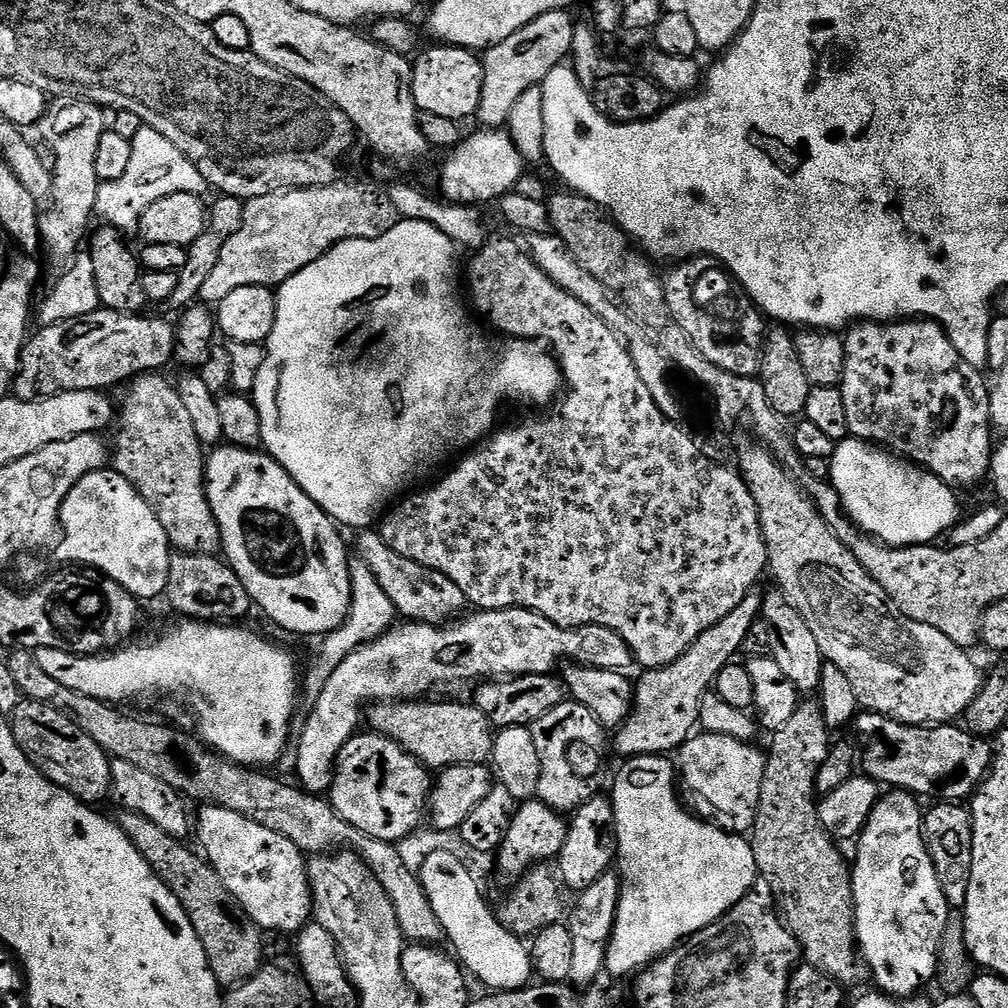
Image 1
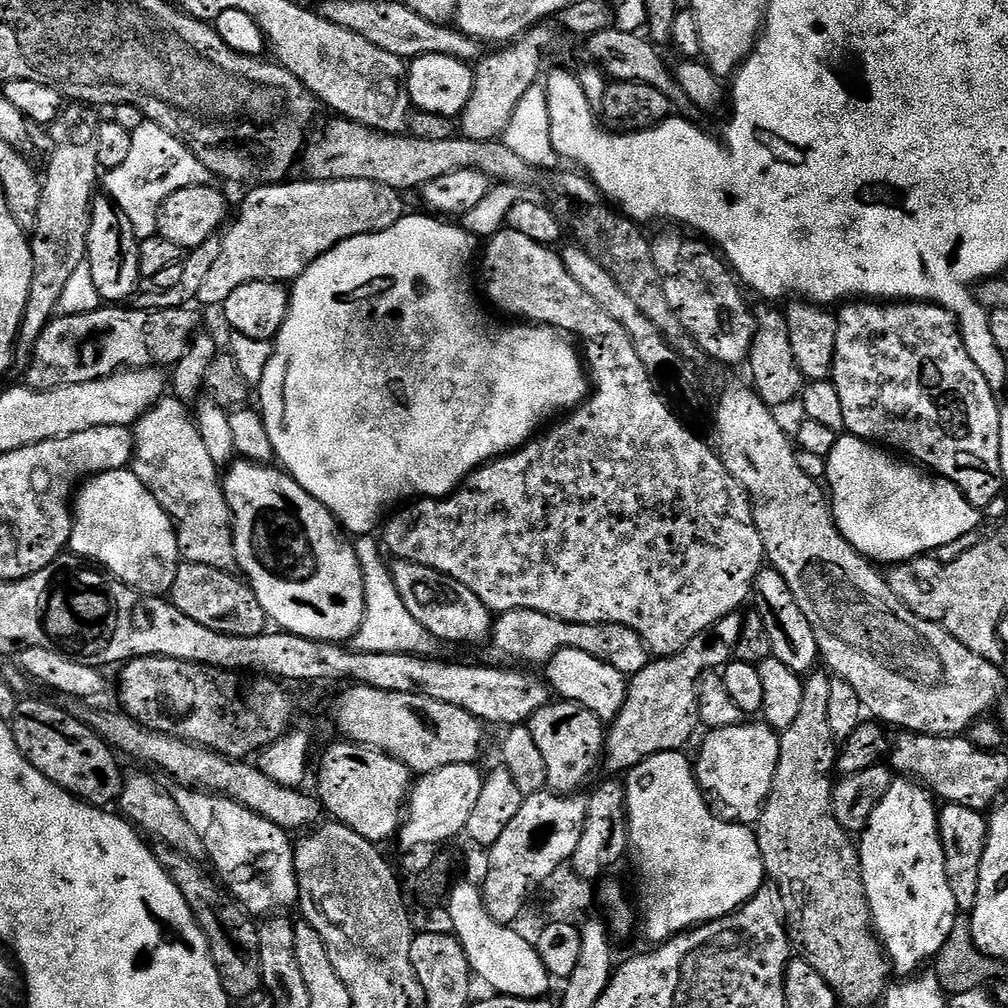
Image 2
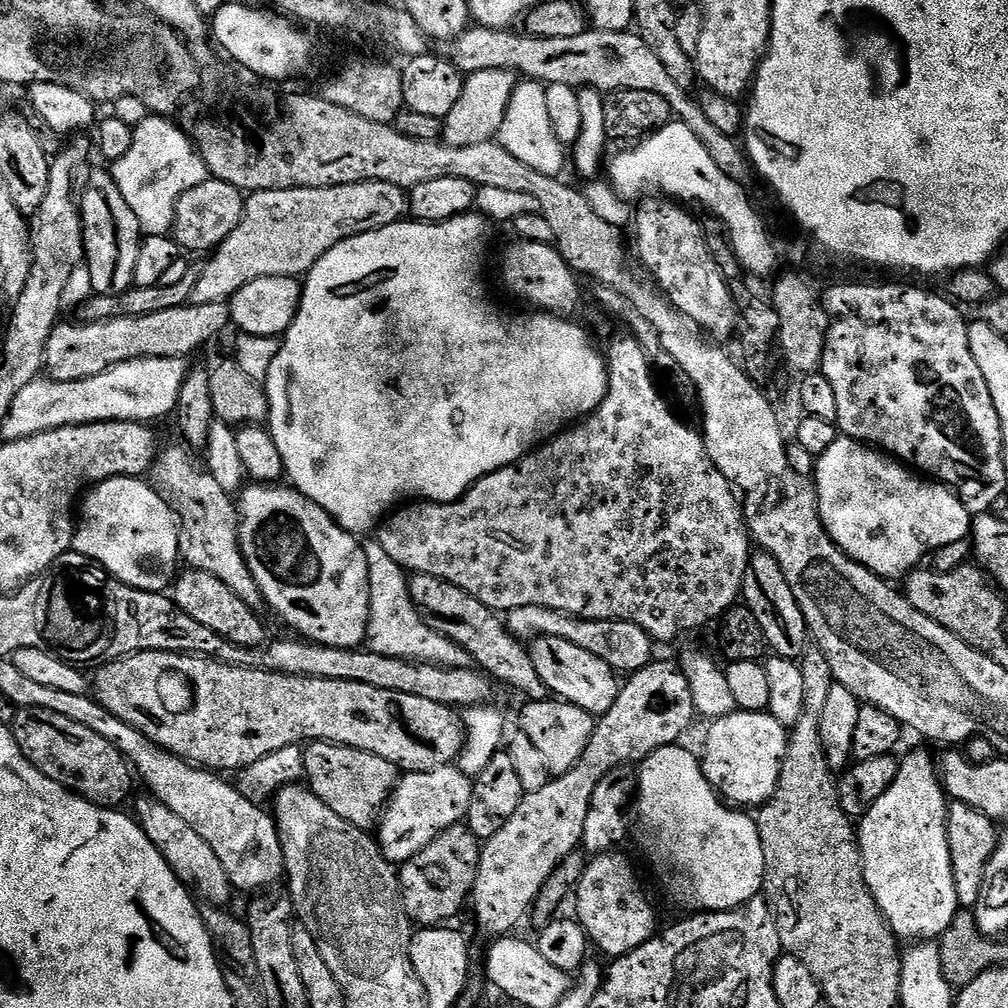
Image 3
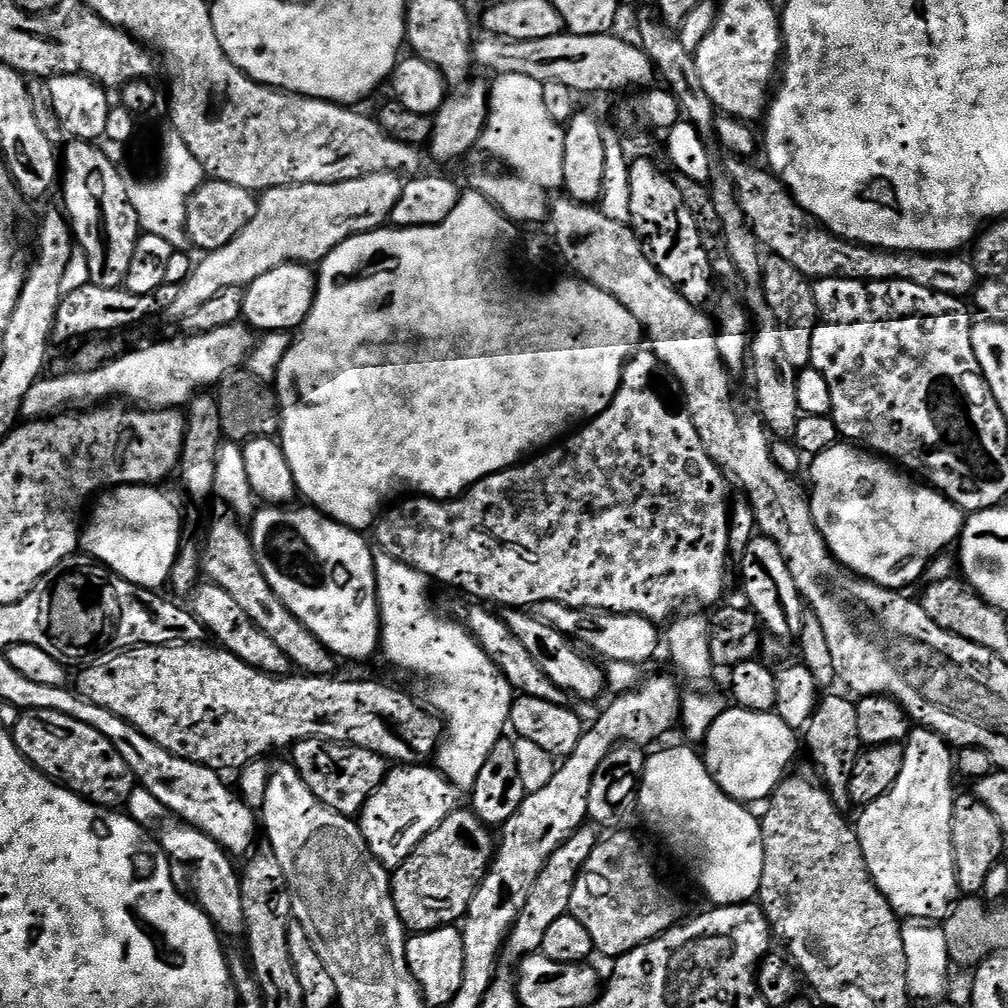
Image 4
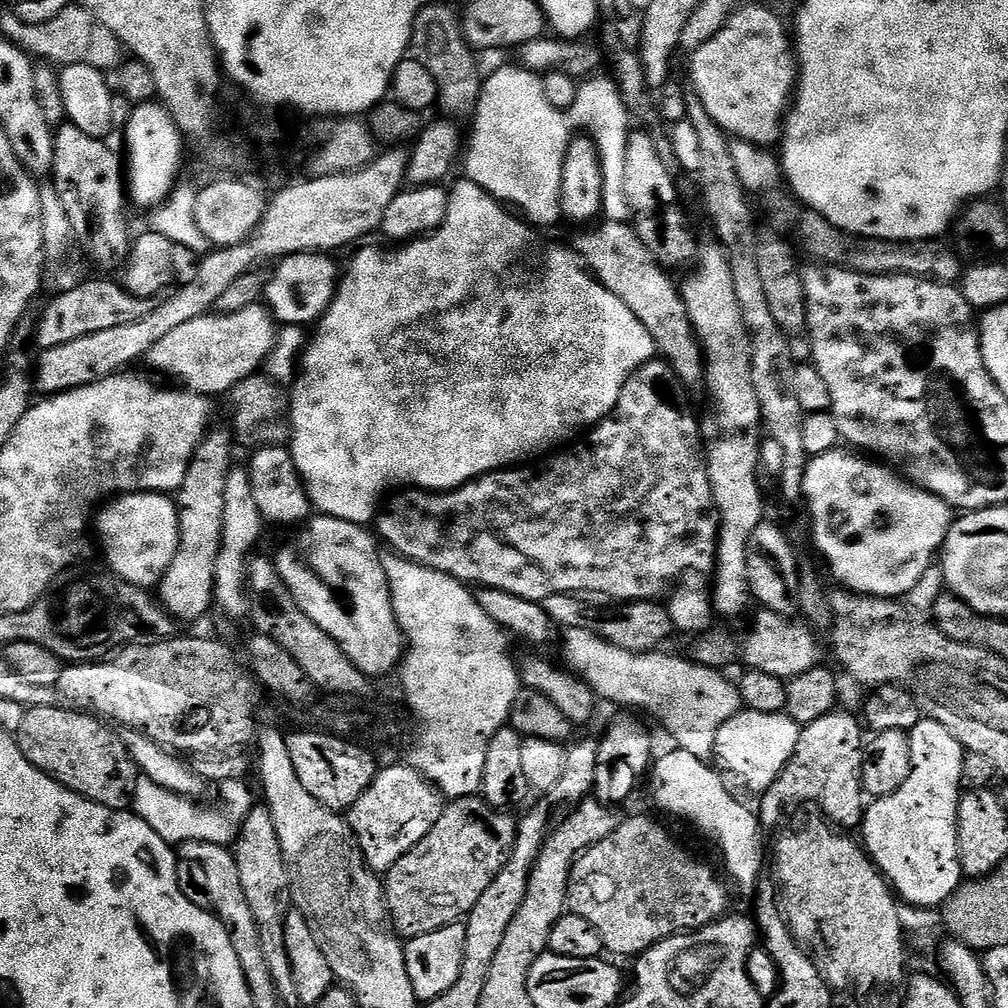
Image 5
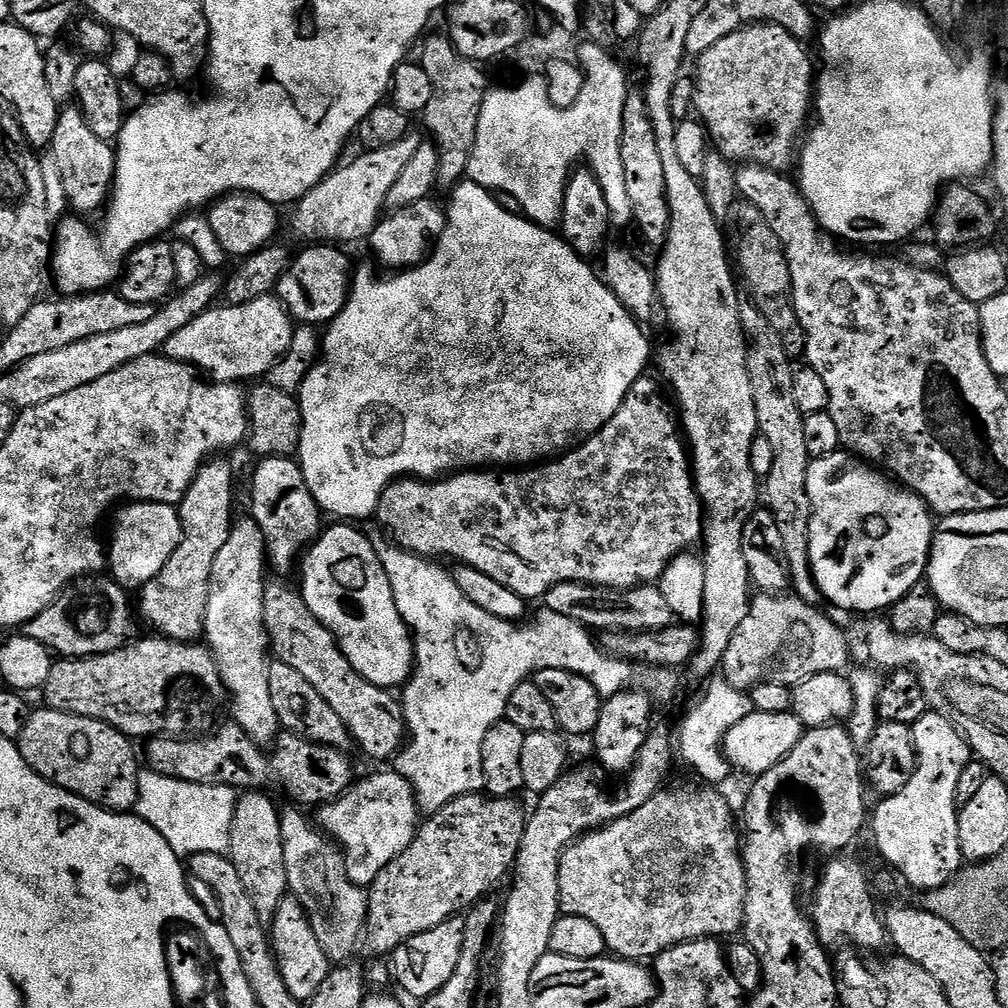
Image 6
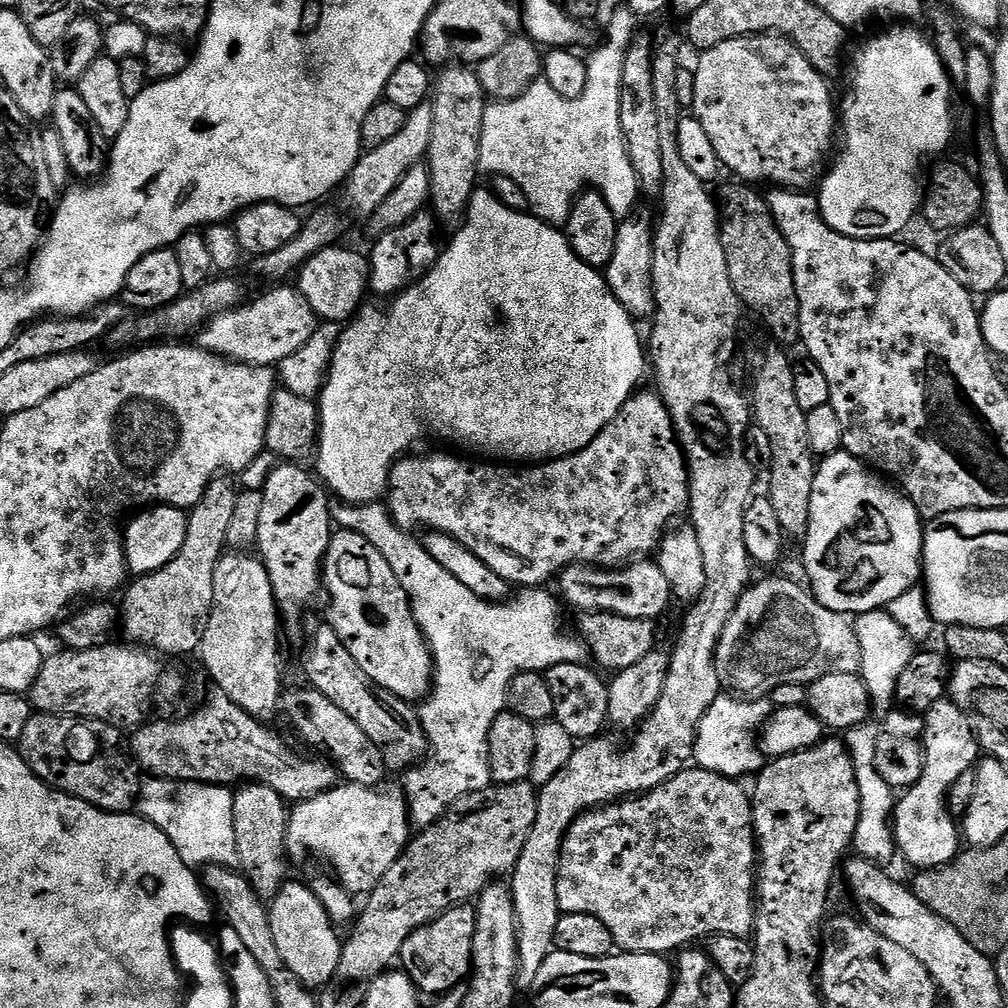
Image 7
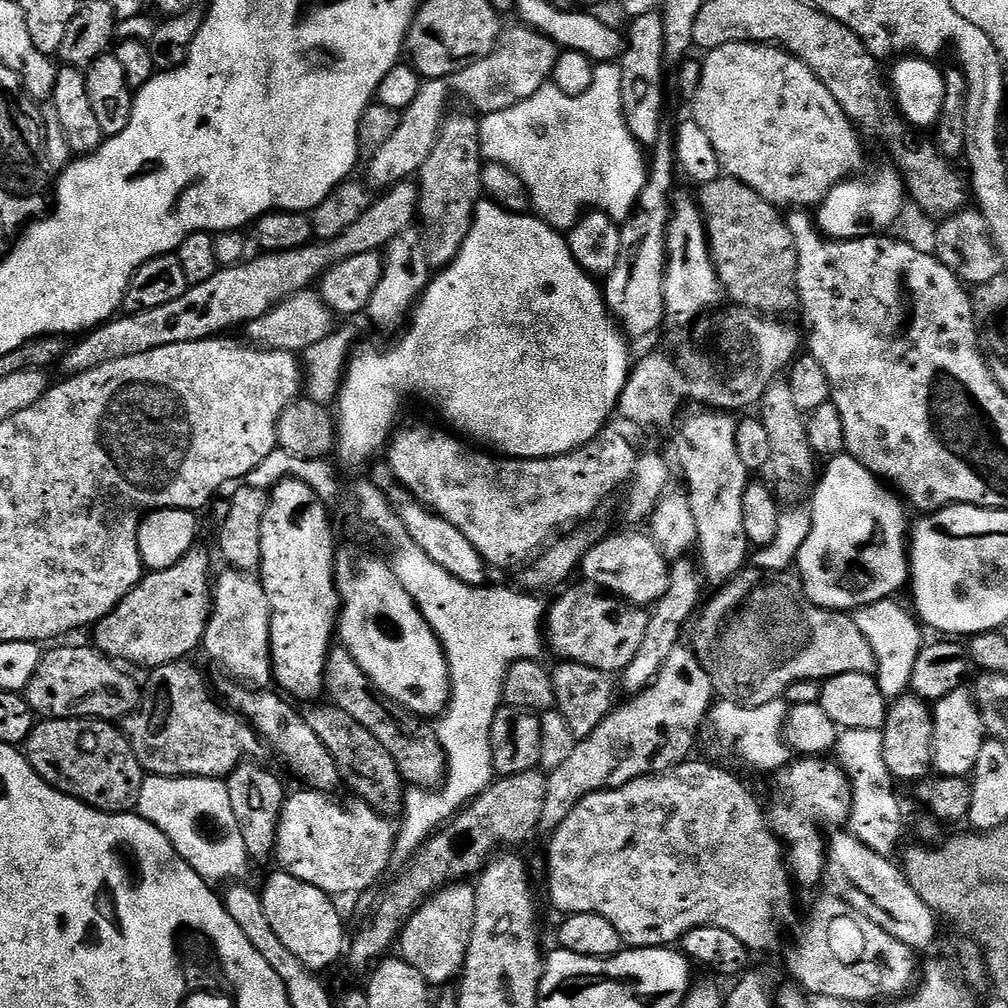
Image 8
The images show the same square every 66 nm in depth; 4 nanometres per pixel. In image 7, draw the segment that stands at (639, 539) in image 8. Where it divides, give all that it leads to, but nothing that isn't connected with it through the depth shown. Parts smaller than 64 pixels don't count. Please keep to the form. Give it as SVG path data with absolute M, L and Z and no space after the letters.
M640 558L627 566L617 566L611 570L605 570L600 566L572 564L571 567L561 571L558 583L563 603L567 607L569 604L570 607L577 608L577 613L580 614L609 612L622 618L656 622L659 621L659 616L674 604L672 587L670 582L666 582L666 574L662 574L659 563L648 558Z

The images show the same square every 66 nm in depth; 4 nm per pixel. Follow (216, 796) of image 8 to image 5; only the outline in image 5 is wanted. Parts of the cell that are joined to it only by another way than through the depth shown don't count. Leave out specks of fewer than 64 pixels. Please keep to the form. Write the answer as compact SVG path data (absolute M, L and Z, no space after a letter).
M141 775L136 782L132 795L134 811L158 834L165 842L173 846L189 844L190 842L210 842L211 844L231 845L240 832L240 824L246 814L254 806L252 792L244 780L226 780L219 785L220 796L224 799L221 808L207 808L195 799L179 796L162 786L152 782L150 778Z

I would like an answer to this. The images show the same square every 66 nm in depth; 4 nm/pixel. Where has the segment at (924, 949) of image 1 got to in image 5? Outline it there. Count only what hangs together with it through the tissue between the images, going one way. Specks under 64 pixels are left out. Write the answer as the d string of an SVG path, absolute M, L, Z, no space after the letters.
M921 718L908 732L912 769L910 778L902 782L902 786L894 794L873 799L867 805L862 833L863 847L871 861L880 869L885 880L894 889L903 903L913 908L939 909L955 894L962 883L960 871L960 847L958 846L958 806L962 795L962 766L966 749L942 726L942 722L934 722Z

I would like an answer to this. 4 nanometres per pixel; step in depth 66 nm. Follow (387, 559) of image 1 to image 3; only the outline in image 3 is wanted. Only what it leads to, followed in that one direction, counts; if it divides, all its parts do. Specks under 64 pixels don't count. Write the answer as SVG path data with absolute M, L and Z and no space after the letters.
M415 573L411 577L410 587L412 601L416 603L417 609L430 627L464 649L469 657L495 681L502 680L518 688L528 700L549 699L548 687L538 676L538 670L534 670L534 662L530 658L525 641L509 632L507 623L493 608L478 602L474 594L454 586L454 582L446 582L430 574Z

